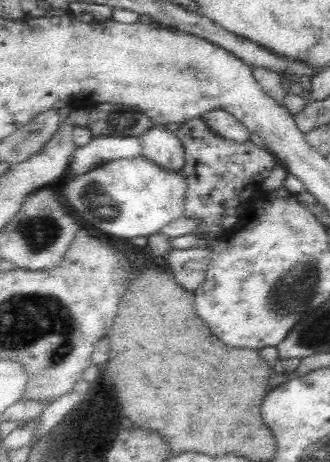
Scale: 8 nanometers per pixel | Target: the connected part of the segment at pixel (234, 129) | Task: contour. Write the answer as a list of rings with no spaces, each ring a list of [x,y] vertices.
[[[211,110],[202,115],[206,128],[221,139],[233,143],[247,143],[250,131],[225,110]]]

